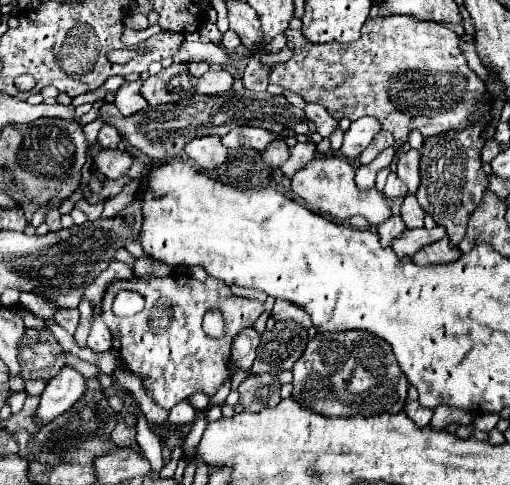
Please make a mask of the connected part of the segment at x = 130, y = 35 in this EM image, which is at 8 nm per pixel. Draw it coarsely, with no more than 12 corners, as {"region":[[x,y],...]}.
{"region":[[158,24],[141,31],[126,27],[121,40],[126,46],[135,46],[160,33]]}

